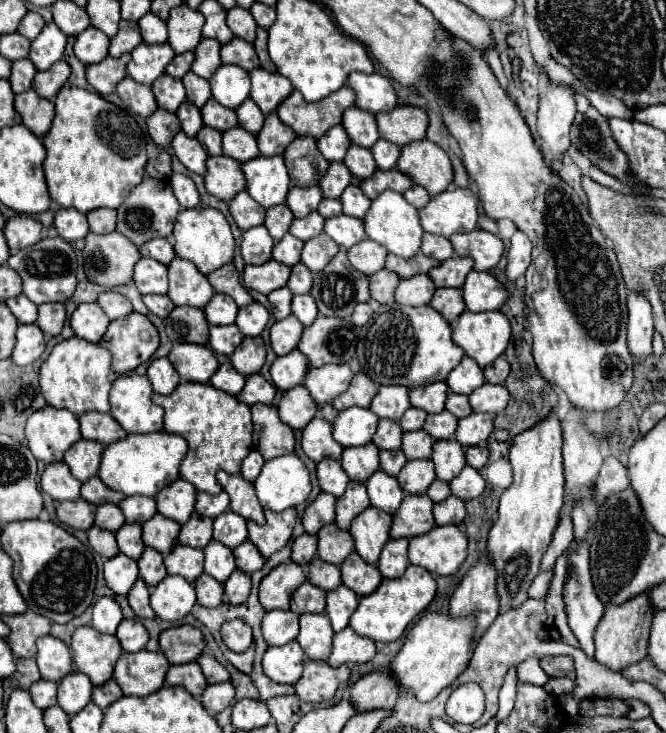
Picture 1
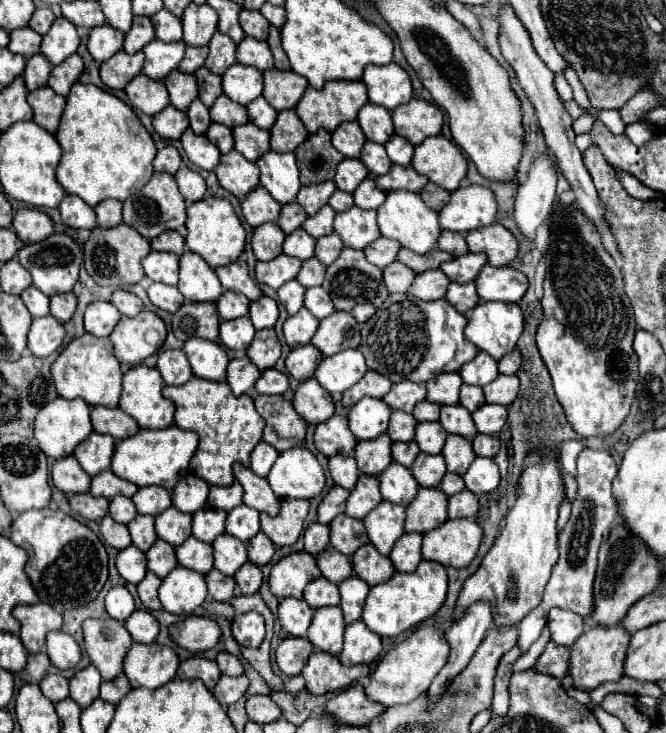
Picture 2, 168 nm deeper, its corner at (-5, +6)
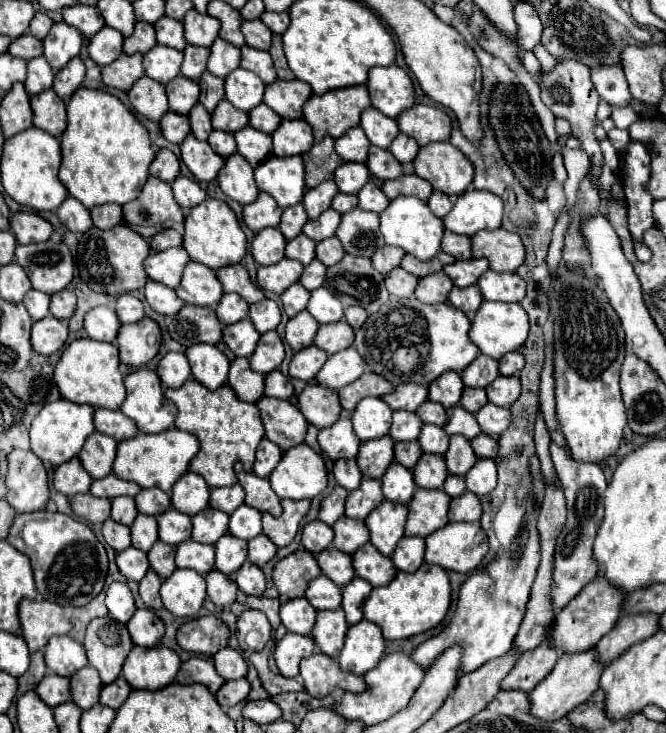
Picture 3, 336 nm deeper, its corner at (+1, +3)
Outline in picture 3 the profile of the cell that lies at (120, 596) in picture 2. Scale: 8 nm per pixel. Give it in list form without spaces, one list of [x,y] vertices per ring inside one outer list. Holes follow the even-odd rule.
[[[111,583],[109,585],[105,605],[107,605],[109,613],[113,617],[117,617],[117,621],[121,621],[121,623],[127,623],[131,619],[131,615],[135,613],[133,593],[125,583]]]

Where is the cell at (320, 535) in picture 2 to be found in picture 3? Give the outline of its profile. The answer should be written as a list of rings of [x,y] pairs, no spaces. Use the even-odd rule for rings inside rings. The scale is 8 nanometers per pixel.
[[[311,521],[303,527],[303,537],[301,543],[307,551],[311,551],[313,555],[325,551],[327,547],[331,547],[333,543],[333,529],[329,525],[325,525],[323,521]]]

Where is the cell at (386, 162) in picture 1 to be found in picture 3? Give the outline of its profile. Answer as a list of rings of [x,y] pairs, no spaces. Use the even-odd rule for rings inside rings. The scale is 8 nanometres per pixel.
[[[399,133],[397,139],[391,143],[389,151],[397,157],[399,163],[411,163],[419,151],[417,141],[413,141],[413,137],[407,137],[405,133]]]

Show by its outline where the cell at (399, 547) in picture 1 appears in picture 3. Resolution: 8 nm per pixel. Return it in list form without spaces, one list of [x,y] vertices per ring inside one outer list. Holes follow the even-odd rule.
[[[403,537],[391,559],[399,571],[415,573],[423,563],[423,553],[425,553],[425,539]]]

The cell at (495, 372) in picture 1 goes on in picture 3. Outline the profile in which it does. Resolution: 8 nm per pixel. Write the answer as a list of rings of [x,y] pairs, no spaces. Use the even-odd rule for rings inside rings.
[[[511,351],[499,359],[501,375],[517,375],[525,365],[525,357],[519,351]]]

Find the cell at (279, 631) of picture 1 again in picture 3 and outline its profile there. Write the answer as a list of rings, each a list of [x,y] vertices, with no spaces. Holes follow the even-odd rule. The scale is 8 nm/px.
[[[305,597],[289,599],[289,601],[283,601],[281,605],[281,621],[291,633],[309,635],[315,625],[315,615],[317,611],[311,607],[311,603]]]

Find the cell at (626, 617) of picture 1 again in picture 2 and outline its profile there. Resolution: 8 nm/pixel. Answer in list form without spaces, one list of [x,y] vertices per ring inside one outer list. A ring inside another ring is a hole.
[[[619,622],[615,626],[591,626],[589,630],[585,630],[583,638],[579,638],[579,642],[575,642],[571,648],[571,668],[569,674],[575,682],[577,688],[581,690],[591,690],[595,686],[599,686],[601,682],[615,682],[623,676],[623,656],[627,656],[627,642],[631,640],[631,634],[627,634],[627,630],[623,630],[623,626],[619,626]]]

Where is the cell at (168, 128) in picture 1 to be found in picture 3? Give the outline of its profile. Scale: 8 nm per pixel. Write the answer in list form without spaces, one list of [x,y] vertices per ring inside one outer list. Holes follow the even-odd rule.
[[[169,111],[163,119],[161,119],[161,131],[163,131],[163,137],[171,143],[181,143],[189,133],[191,133],[191,125],[189,125],[189,119],[179,115],[179,113],[173,113]]]

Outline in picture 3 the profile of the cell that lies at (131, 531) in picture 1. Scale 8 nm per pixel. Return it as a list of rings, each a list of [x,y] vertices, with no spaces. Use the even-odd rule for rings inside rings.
[[[139,515],[131,525],[131,539],[133,539],[133,547],[141,551],[149,551],[153,543],[159,539],[157,519],[151,515]]]

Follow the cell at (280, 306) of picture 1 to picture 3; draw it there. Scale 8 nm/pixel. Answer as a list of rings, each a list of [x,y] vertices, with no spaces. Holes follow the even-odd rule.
[[[295,283],[289,289],[285,289],[285,293],[281,295],[281,301],[283,301],[287,317],[293,317],[299,311],[303,311],[309,303],[309,297],[311,297],[311,293],[301,283]]]

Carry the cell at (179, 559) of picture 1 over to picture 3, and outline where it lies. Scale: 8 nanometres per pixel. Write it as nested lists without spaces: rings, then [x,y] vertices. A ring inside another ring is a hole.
[[[189,539],[177,547],[175,561],[177,567],[195,569],[197,573],[205,575],[215,567],[215,547]]]

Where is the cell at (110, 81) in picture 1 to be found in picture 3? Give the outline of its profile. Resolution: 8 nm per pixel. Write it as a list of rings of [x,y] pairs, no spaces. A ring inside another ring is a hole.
[[[123,53],[117,61],[103,67],[103,83],[119,91],[129,91],[133,83],[143,75],[145,75],[145,69],[143,69],[141,53],[135,53],[135,55]]]

